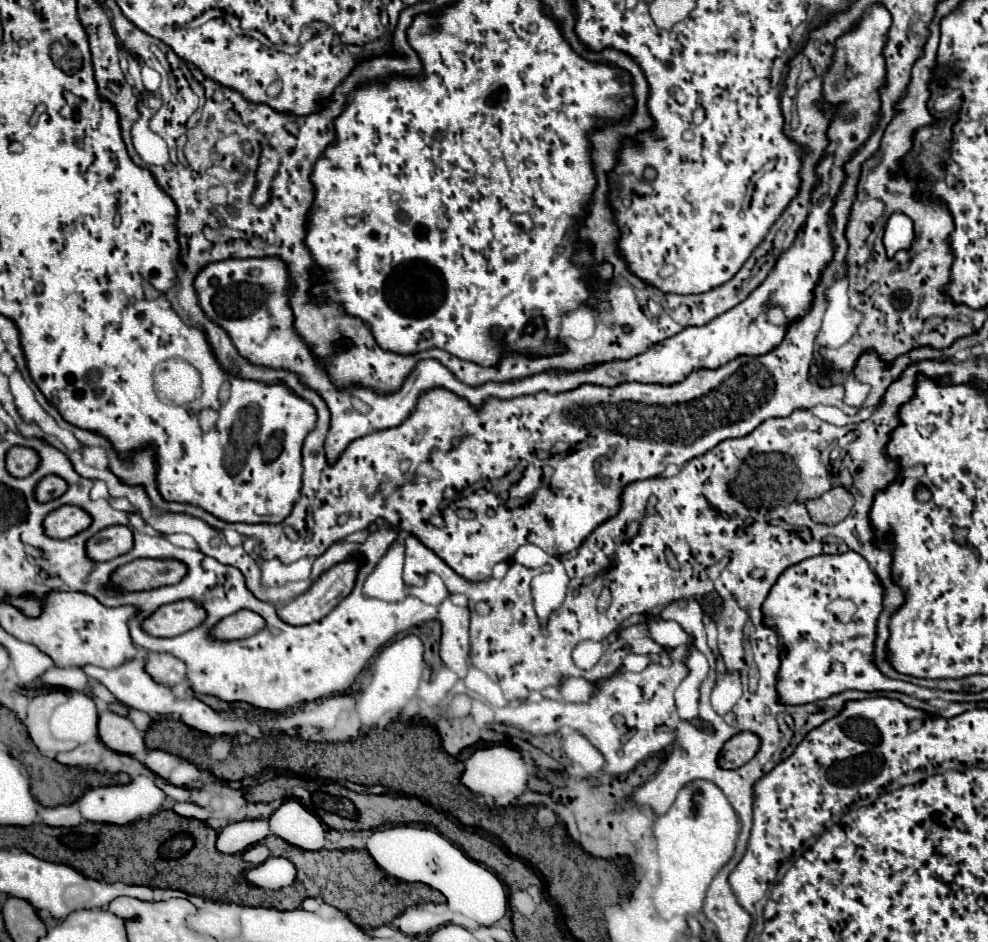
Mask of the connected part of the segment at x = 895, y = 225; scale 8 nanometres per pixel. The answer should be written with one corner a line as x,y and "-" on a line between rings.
892,213
888,223
886,223
886,231
884,231
884,247
886,247
886,255
894,257
896,255
896,247
912,247
914,241
914,223
908,215
904,213

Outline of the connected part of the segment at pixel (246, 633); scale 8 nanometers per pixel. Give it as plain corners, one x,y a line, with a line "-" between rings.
242,609
234,615
228,615
224,617
212,631
212,635
216,639
226,639
226,641
232,641
232,639
244,639
244,637
250,637
254,633
258,633
260,629
266,627
266,621
262,615
250,611
250,609

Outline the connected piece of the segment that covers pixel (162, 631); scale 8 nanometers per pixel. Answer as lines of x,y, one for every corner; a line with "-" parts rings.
182,599
160,607
152,617
144,621
144,631
154,637
176,637
204,623
206,609
192,599

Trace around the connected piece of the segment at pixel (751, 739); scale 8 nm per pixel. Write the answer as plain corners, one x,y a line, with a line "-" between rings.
744,731
744,733
736,733
722,749
720,757
720,767
724,769
736,769
742,767
744,763
748,763
756,751
760,749
760,737
756,733

